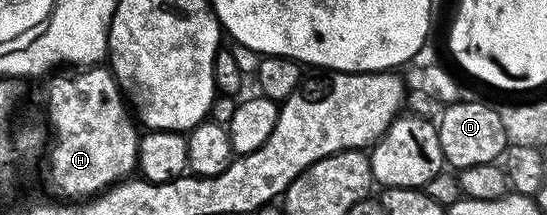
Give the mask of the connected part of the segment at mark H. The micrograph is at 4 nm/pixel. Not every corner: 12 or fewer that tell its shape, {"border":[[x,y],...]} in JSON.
{"border":[[115,74],[47,89],[47,181],[90,199],[130,178],[141,133]]}

